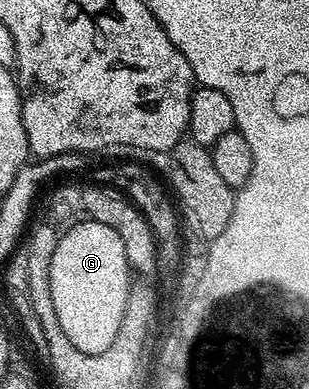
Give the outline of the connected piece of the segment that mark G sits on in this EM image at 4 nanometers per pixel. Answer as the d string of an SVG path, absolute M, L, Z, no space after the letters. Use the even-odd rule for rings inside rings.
M81 222L59 239L49 265L51 303L63 334L79 351L99 356L115 342L128 305L129 275L124 241L111 226Z

